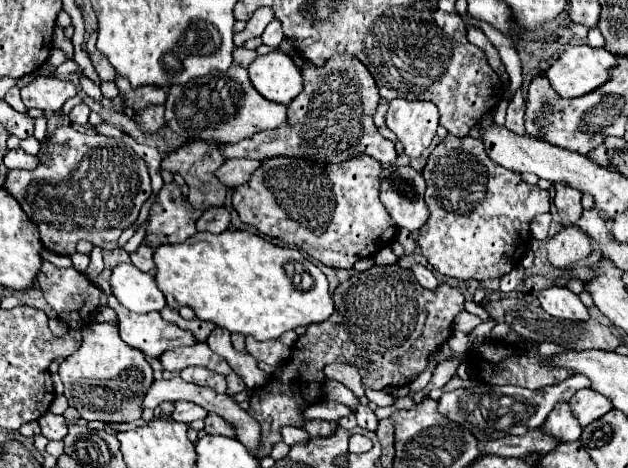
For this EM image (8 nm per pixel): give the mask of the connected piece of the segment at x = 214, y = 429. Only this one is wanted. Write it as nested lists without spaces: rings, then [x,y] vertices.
[[[208,413],[208,417],[204,421],[206,421],[204,431],[208,435],[228,435],[228,437],[234,437],[234,427],[232,425],[218,425],[218,415]]]

